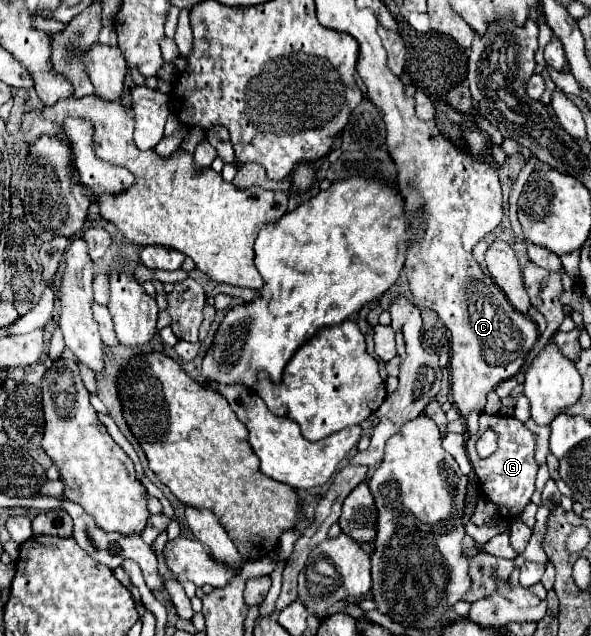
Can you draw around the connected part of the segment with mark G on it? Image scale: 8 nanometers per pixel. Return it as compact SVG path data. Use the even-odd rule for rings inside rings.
M482 413L480 429L474 437L470 437L466 441L466 449L468 449L470 463L474 467L474 473L478 477L480 489L498 507L498 515L504 517L504 519L518 517L524 511L524 507L530 503L532 495L534 495L534 481L536 481L536 473L538 473L538 463L534 459L536 433L526 429L524 423L518 421L516 417ZM488 429L492 429L498 435L498 451L494 455L490 455L488 459L480 459L474 445L480 439L480 435Z

